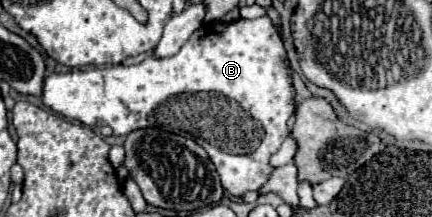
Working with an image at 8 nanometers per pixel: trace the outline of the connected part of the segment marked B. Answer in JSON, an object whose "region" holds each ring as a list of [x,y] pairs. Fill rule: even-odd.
{"region":[[[260,17],[260,19],[236,19],[232,23],[226,23],[222,27],[222,21],[214,21],[214,23],[204,23],[200,29],[196,29],[190,39],[182,45],[182,49],[172,55],[172,57],[166,57],[166,59],[144,59],[142,63],[138,65],[112,65],[112,67],[96,67],[96,69],[74,69],[72,73],[52,73],[44,79],[44,91],[42,91],[42,103],[68,117],[68,119],[76,119],[88,127],[96,127],[96,125],[110,125],[114,135],[128,135],[136,129],[142,129],[142,127],[158,127],[158,129],[164,129],[164,131],[176,131],[180,133],[182,137],[190,137],[192,141],[196,141],[200,147],[206,149],[208,157],[212,159],[218,175],[220,175],[220,181],[222,181],[222,187],[226,191],[230,191],[232,195],[236,197],[242,197],[246,191],[258,191],[270,177],[272,173],[272,167],[268,165],[268,157],[272,153],[276,153],[276,149],[280,149],[282,141],[290,135],[288,131],[288,119],[292,117],[294,109],[296,109],[296,89],[292,85],[292,71],[290,71],[290,65],[288,65],[288,55],[286,55],[286,49],[284,49],[284,43],[282,43],[282,37],[278,33],[278,29],[274,27],[274,23],[270,21],[270,17]]]}

